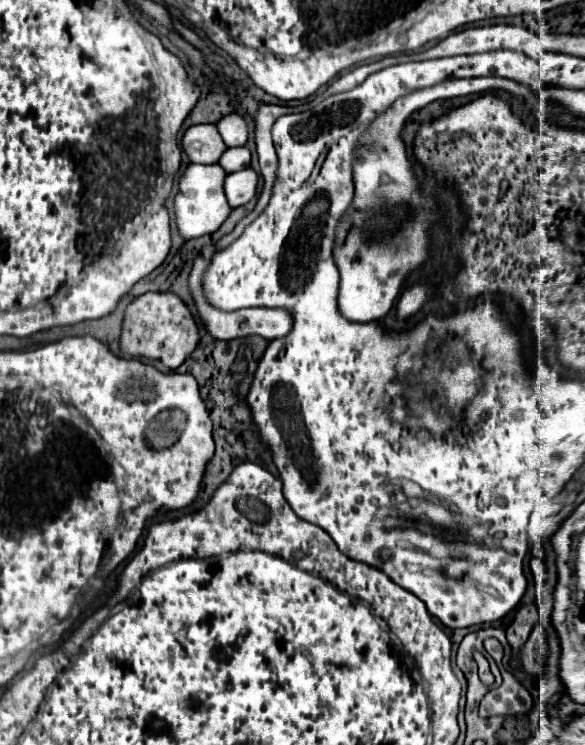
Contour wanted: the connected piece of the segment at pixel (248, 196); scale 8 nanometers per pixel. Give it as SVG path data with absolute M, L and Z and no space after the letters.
M244 168L240 172L232 172L226 176L224 190L232 208L250 202L256 194L256 188L258 188L258 174L252 168Z

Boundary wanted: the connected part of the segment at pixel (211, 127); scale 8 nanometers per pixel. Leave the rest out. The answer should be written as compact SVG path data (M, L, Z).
M196 124L190 126L182 138L182 150L188 154L190 162L214 164L226 152L226 144L216 128L216 124Z

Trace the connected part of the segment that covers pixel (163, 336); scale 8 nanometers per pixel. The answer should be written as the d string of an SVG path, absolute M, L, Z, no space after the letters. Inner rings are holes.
M148 292L136 298L124 316L120 348L128 356L148 358L148 360L162 360L164 366L176 370L198 346L200 330L190 314L184 300L174 292Z

